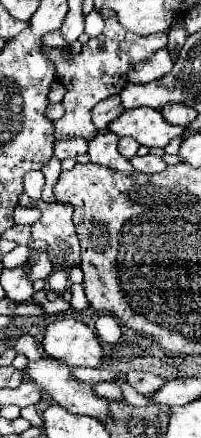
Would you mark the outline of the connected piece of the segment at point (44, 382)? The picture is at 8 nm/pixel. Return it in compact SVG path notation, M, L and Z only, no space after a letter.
M44 356L40 360L28 360L26 374L46 392L46 396L64 406L68 412L86 414L98 418L100 422L110 422L106 400L94 396L92 388L76 380L70 368L56 358Z

